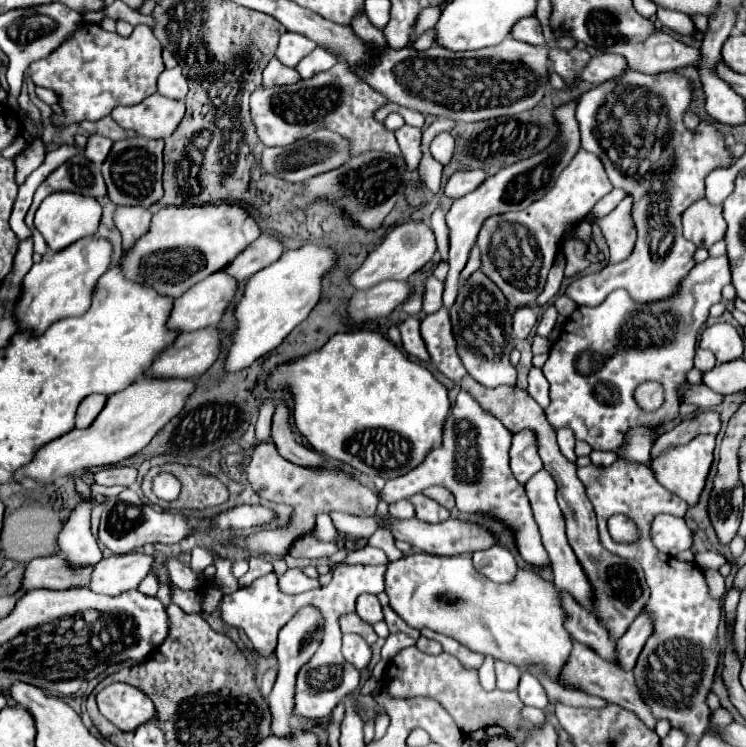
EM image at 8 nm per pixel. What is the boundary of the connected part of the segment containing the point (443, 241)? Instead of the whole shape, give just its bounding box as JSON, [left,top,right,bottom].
[430,212,448,262]

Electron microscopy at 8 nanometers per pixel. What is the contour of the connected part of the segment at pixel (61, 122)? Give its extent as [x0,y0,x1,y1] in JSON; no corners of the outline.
[28,24,164,126]

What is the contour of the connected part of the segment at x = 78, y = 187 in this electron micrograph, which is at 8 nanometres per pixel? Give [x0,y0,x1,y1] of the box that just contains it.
[26,154,106,228]

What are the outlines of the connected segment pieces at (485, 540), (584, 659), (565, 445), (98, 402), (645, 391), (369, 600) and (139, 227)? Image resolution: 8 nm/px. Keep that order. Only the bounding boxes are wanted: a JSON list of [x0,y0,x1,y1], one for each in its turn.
[[384,518,496,556],[556,640,656,728],[558,428,576,462],[76,394,106,428],[636,382,664,410],[356,594,382,624],[116,206,150,254]]

